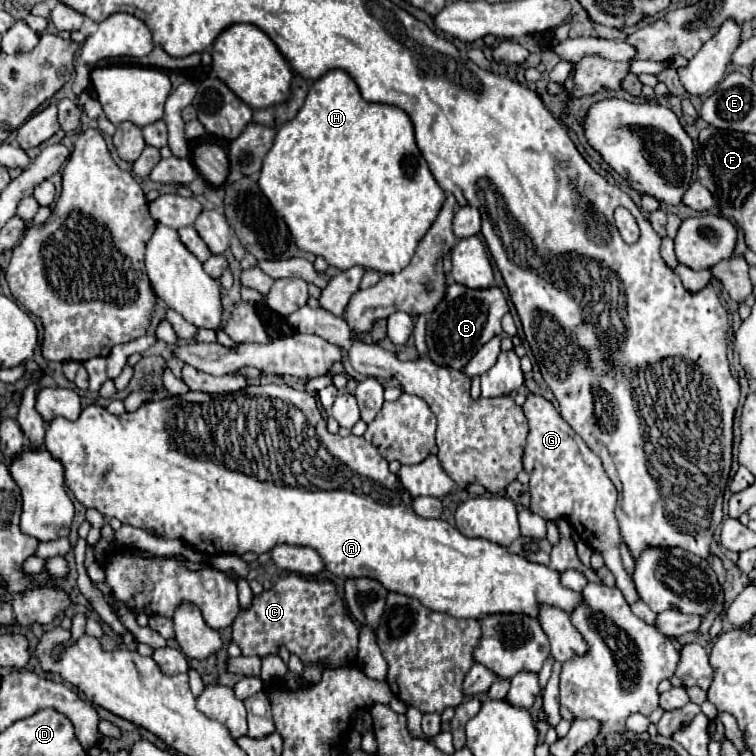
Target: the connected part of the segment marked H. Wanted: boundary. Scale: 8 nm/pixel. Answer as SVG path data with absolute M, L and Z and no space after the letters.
M332 69L326 75L322 75L318 81L314 81L310 91L308 91L308 95L306 95L304 107L298 111L298 115L292 121L284 123L278 129L274 145L268 151L268 155L264 157L264 165L262 165L262 171L260 171L258 185L260 185L262 193L268 197L270 205L274 207L274 211L278 211L278 215L282 215L282 219L286 219L286 225L290 227L294 243L296 243L296 247L300 251L310 251L314 255L320 255L320 257L324 257L328 261L328 265L332 265L336 269L342 269L342 271L346 271L346 269L350 269L354 265L360 265L364 269L374 269L380 275L398 273L410 263L418 241L426 235L426 231L430 229L430 225L438 217L438 211L440 211L440 207L444 203L444 191L440 189L438 181L434 179L434 175L428 169L428 163L424 161L424 157L420 155L420 151L416 147L414 127L412 127L410 117L400 107L364 101L360 91L358 91L358 87L356 87L356 83L354 83L354 79L342 69Z

